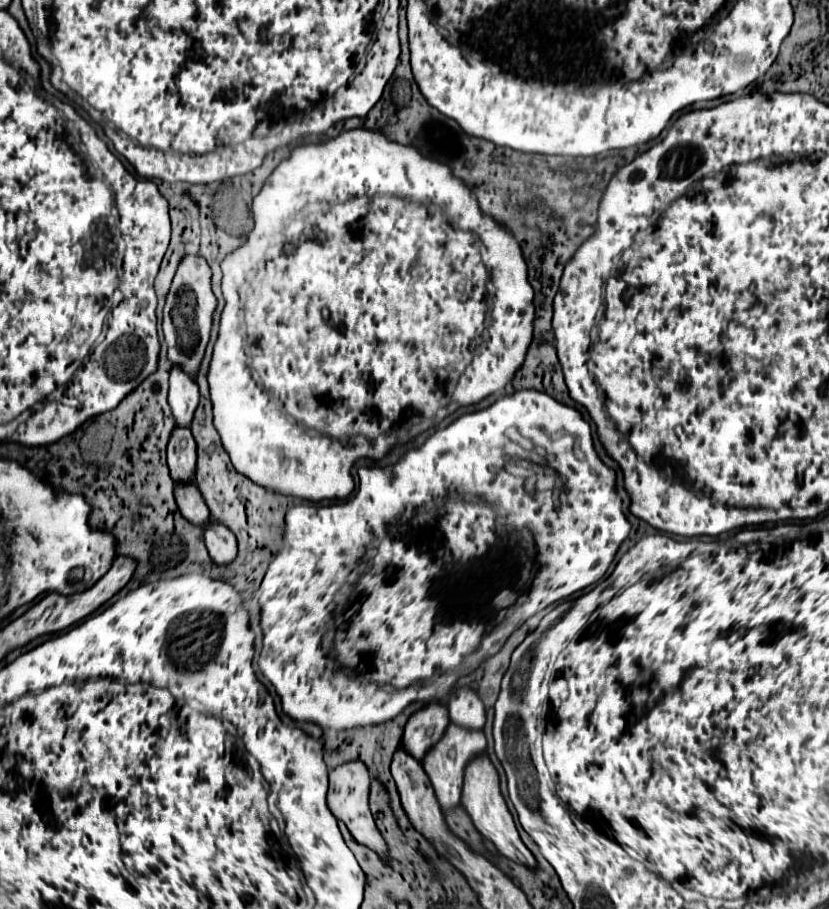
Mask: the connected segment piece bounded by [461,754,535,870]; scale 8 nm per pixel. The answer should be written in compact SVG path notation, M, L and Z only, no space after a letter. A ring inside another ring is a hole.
M483 754L483 756L475 758L475 762L467 764L461 804L463 804L465 812L469 814L473 826L477 828L477 832L485 840L489 840L497 848L497 852L501 856L505 856L511 862L517 862L521 866L527 866L527 868L533 868L535 870L535 858L533 858L533 854L527 850L527 846L519 838L519 832L517 832L515 822L513 822L513 816L507 810L507 804L505 804L505 800L503 800L503 796L499 792L499 776L497 776L497 770L489 762L487 754Z

